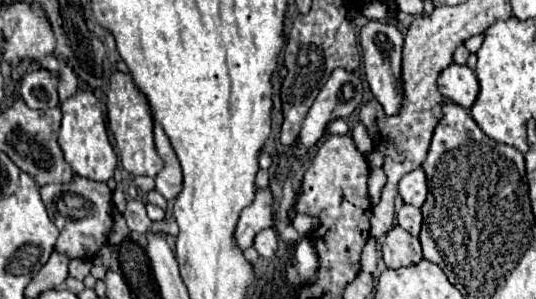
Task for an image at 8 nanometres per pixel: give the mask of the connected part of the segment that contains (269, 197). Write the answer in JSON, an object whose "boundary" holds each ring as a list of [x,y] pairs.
{"boundary":[[[259,189],[255,201],[243,209],[235,229],[237,245],[241,249],[247,249],[249,245],[253,245],[253,239],[261,229],[273,227],[273,215],[275,215],[273,205],[275,205],[273,193],[267,189]]]}

